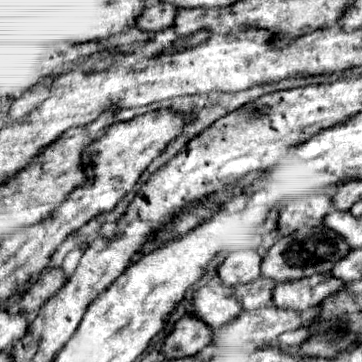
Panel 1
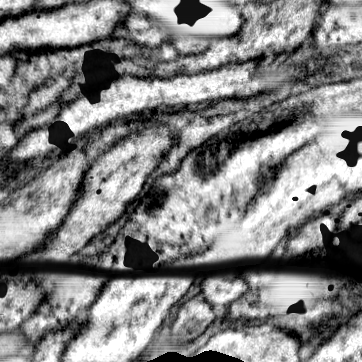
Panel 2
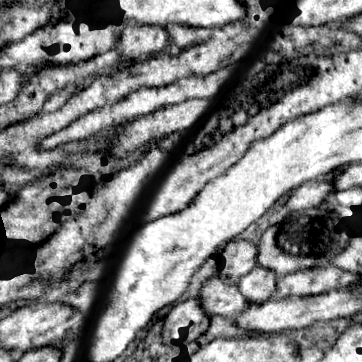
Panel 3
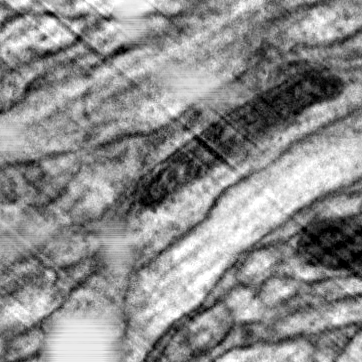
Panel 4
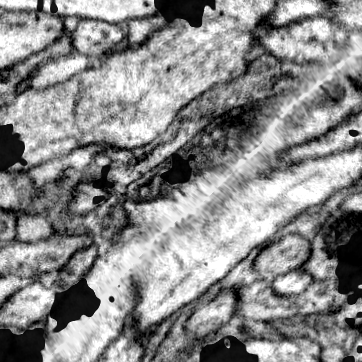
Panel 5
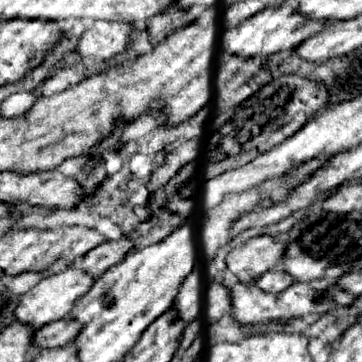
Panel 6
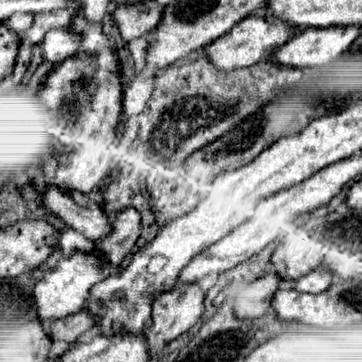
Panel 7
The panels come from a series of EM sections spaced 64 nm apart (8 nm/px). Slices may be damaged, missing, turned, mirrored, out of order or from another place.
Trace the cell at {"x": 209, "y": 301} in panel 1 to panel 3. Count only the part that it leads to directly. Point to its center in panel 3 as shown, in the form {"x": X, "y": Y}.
{"x": 221, "y": 297}

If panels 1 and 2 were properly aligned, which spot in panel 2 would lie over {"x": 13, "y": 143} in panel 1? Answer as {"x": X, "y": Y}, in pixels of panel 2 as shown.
{"x": 32, "y": 149}

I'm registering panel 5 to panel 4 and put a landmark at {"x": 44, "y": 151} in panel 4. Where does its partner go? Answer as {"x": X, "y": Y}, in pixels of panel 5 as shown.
{"x": 33, "y": 156}

